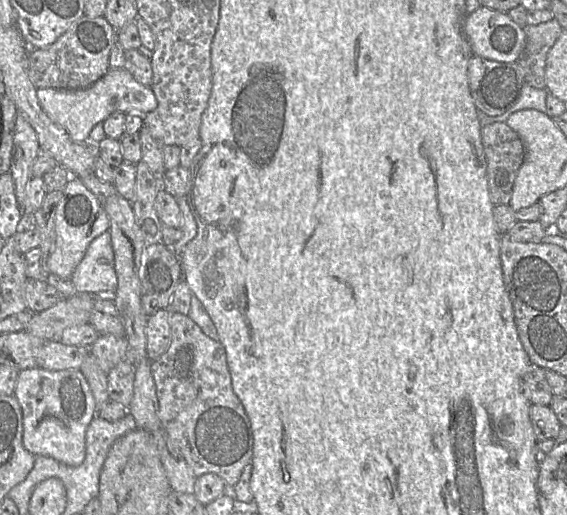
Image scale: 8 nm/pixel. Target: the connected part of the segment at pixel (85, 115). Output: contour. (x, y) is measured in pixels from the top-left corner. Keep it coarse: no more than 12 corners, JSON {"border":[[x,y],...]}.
{"border":[[125,68],[84,89],[37,89],[75,142],[112,113],[146,115],[155,94]]}

